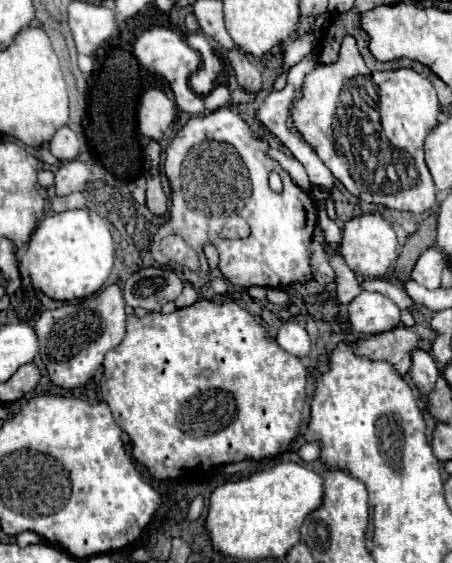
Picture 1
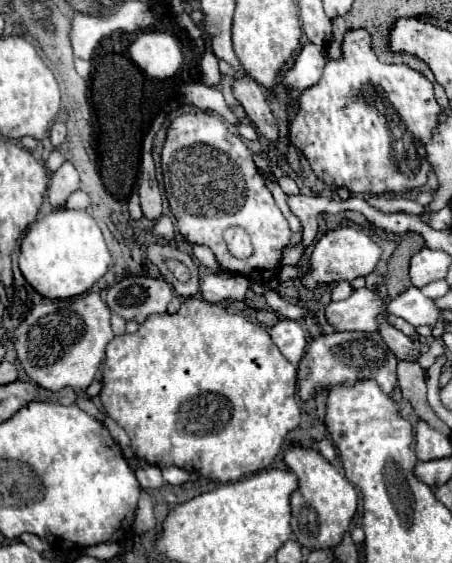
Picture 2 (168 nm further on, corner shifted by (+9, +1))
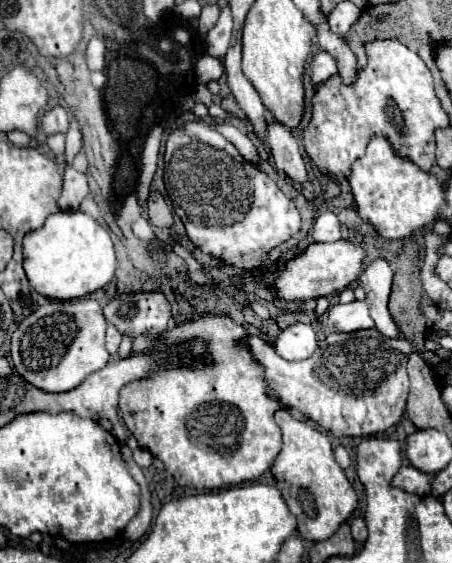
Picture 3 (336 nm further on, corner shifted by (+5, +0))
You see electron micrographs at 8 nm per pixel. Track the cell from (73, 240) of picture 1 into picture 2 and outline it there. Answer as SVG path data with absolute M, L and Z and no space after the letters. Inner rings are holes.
M55 209L39 217L21 241L19 269L27 283L47 299L69 299L89 291L109 271L109 265L111 255L101 229L87 211Z

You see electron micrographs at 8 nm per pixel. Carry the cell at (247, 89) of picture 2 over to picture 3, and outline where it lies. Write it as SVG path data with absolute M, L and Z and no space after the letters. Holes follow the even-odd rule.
M271 122L267 130L267 146L273 154L273 162L279 172L289 176L297 184L307 182L307 168L301 158L299 146L291 130L279 122Z

